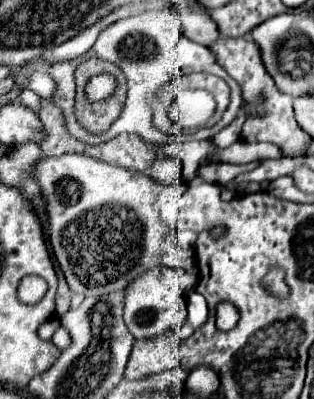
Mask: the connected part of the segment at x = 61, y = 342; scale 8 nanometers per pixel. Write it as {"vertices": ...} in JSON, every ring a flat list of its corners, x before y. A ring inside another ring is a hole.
{"vertices":[[60,325,58,329,56,329,56,333,54,333,54,337,52,337,52,343,58,347,58,349,66,349,68,345,70,345,70,337,68,337,68,331]]}

